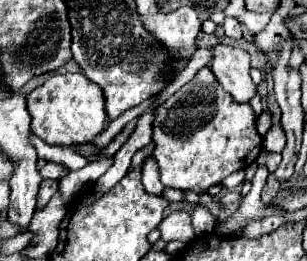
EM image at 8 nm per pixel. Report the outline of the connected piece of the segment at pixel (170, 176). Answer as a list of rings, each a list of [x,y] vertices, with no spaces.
[[[209,67],[199,69],[197,75],[189,83],[185,83],[173,97],[161,103],[161,107],[157,107],[155,119],[153,119],[153,143],[155,143],[153,157],[159,163],[161,183],[165,187],[191,189],[195,193],[205,191],[213,185],[219,185],[233,171],[245,169],[249,155],[253,163],[259,157],[261,147],[263,147],[263,139],[257,133],[255,113],[251,105],[235,103],[233,97],[225,93],[225,89],[221,89],[219,81],[213,77]]]

